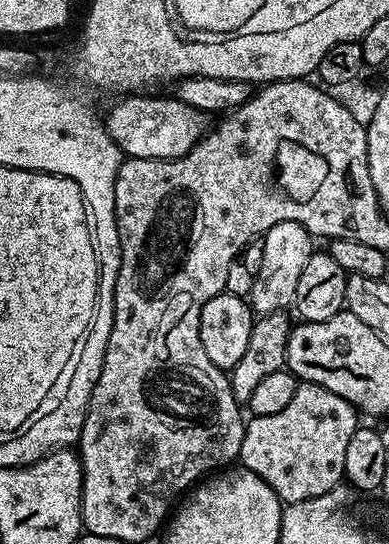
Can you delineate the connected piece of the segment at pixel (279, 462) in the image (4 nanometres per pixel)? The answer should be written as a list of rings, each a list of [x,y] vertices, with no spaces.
[[[298,384],[295,399],[276,415],[248,418],[240,464],[263,479],[282,503],[327,495],[345,476],[347,445],[359,426],[358,410],[327,387]]]

